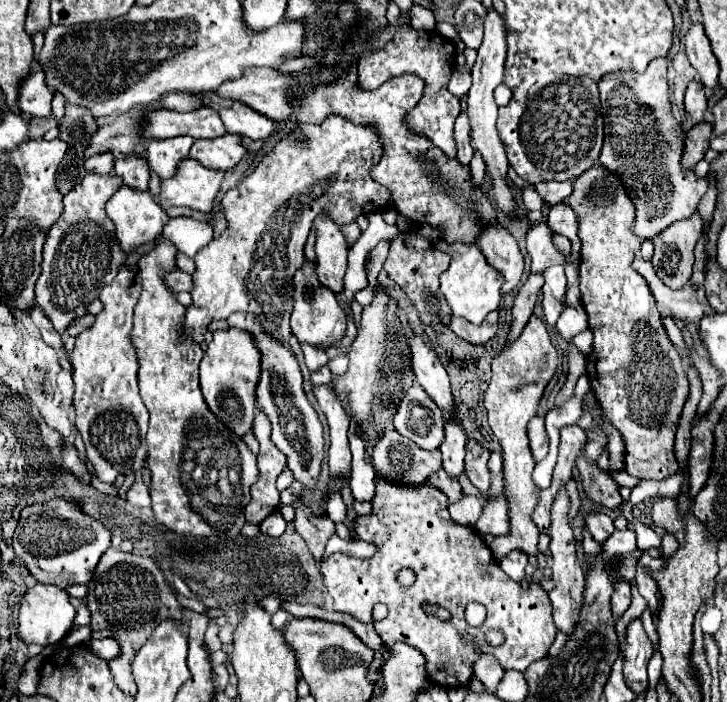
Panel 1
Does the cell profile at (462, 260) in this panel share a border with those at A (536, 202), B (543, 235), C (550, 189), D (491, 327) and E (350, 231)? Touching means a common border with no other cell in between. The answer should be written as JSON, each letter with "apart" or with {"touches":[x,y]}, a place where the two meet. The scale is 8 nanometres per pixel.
{"A":"apart","B":"apart","C":"apart","D":{"touches":[475,323]},"E":"apart"}

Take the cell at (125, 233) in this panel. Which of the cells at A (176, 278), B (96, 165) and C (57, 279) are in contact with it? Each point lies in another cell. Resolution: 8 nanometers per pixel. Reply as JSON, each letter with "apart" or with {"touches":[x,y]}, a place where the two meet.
{"A":"apart","B":"apart","C":{"touches":[112,221]}}

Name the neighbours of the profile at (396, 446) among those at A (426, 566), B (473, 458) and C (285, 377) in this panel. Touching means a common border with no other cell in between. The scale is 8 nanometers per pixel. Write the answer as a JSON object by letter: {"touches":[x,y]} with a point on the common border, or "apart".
{"A":{"touches":[400,484]},"B":"apart","C":"apart"}

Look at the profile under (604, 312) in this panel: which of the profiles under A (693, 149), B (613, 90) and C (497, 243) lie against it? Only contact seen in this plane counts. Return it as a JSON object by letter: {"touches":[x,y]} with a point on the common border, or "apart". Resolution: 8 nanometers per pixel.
{"A":"apart","B":{"touches":[625,194]},"C":"apart"}

